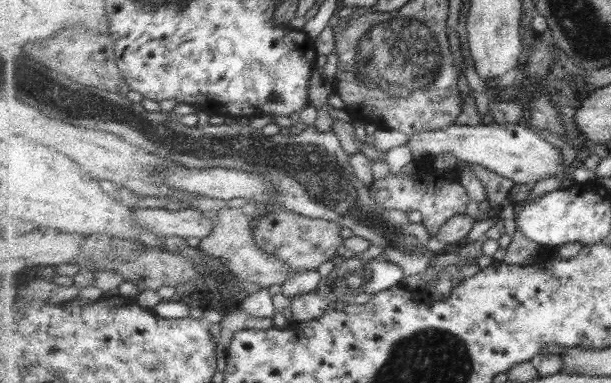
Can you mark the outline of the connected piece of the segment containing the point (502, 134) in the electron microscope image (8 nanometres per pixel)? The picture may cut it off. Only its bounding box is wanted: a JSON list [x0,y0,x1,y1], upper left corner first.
[407,123,570,185]

